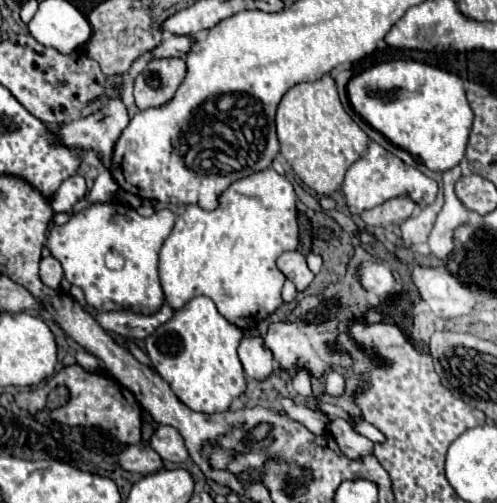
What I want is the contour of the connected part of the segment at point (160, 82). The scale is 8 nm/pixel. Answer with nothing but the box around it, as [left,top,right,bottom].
[134,58,186,110]

